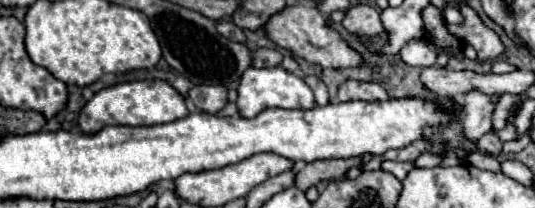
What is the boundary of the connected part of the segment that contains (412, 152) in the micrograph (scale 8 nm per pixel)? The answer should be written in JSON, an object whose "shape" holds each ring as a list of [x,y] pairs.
{"shape":[[[410,144],[410,146],[400,148],[400,150],[388,150],[384,154],[384,158],[386,160],[396,160],[396,162],[414,162],[420,154],[422,154],[422,148],[418,144]]]}

